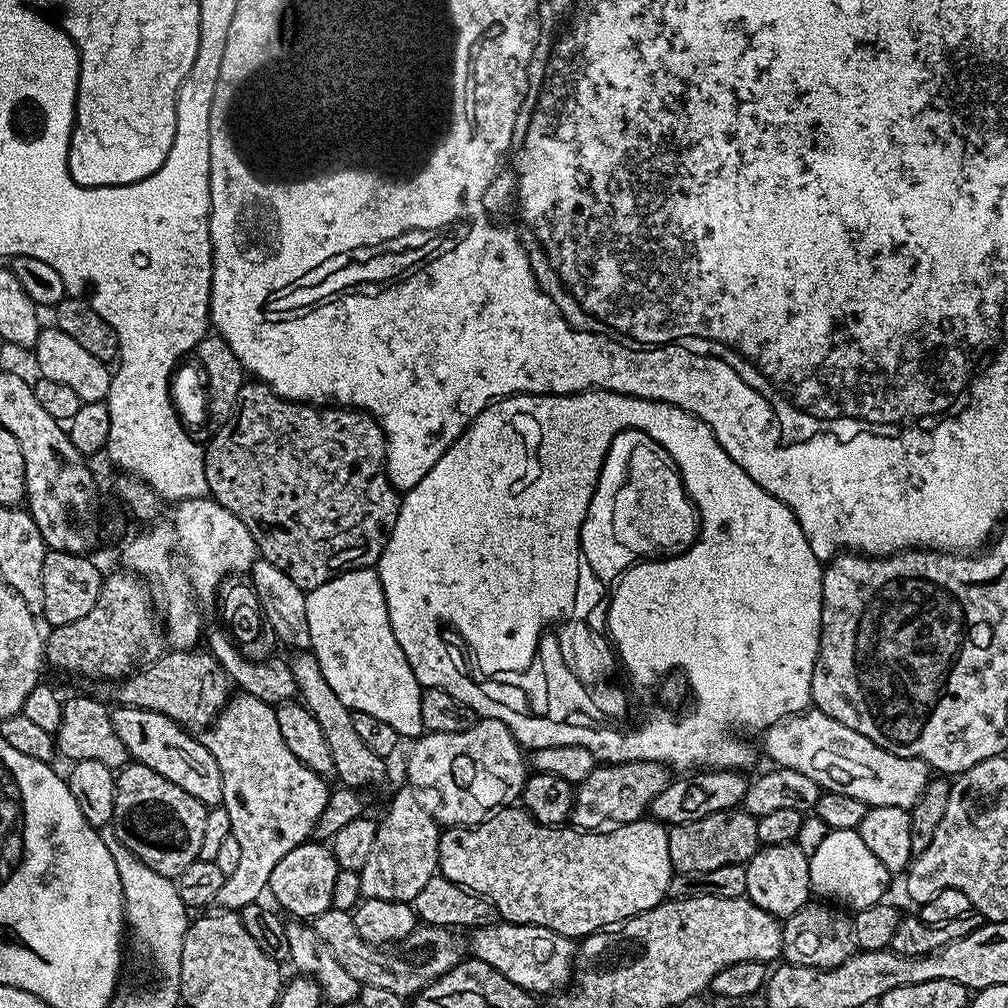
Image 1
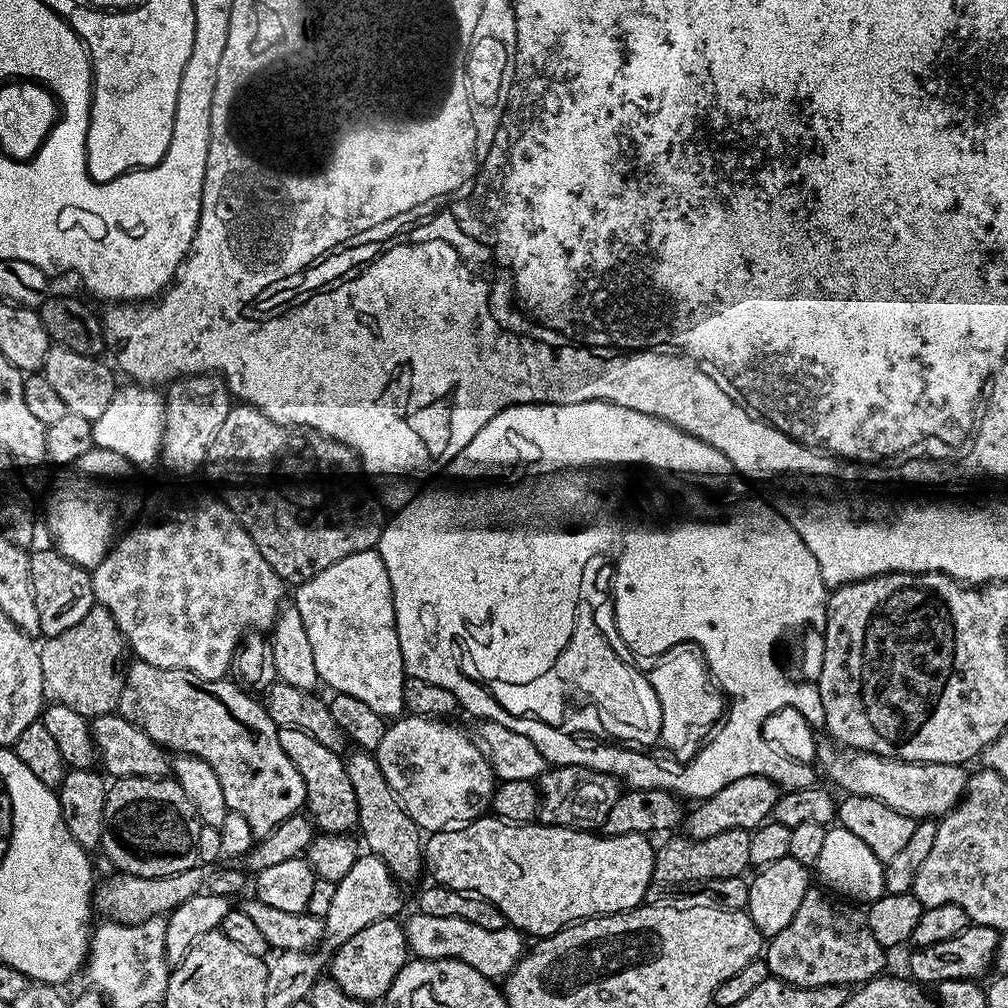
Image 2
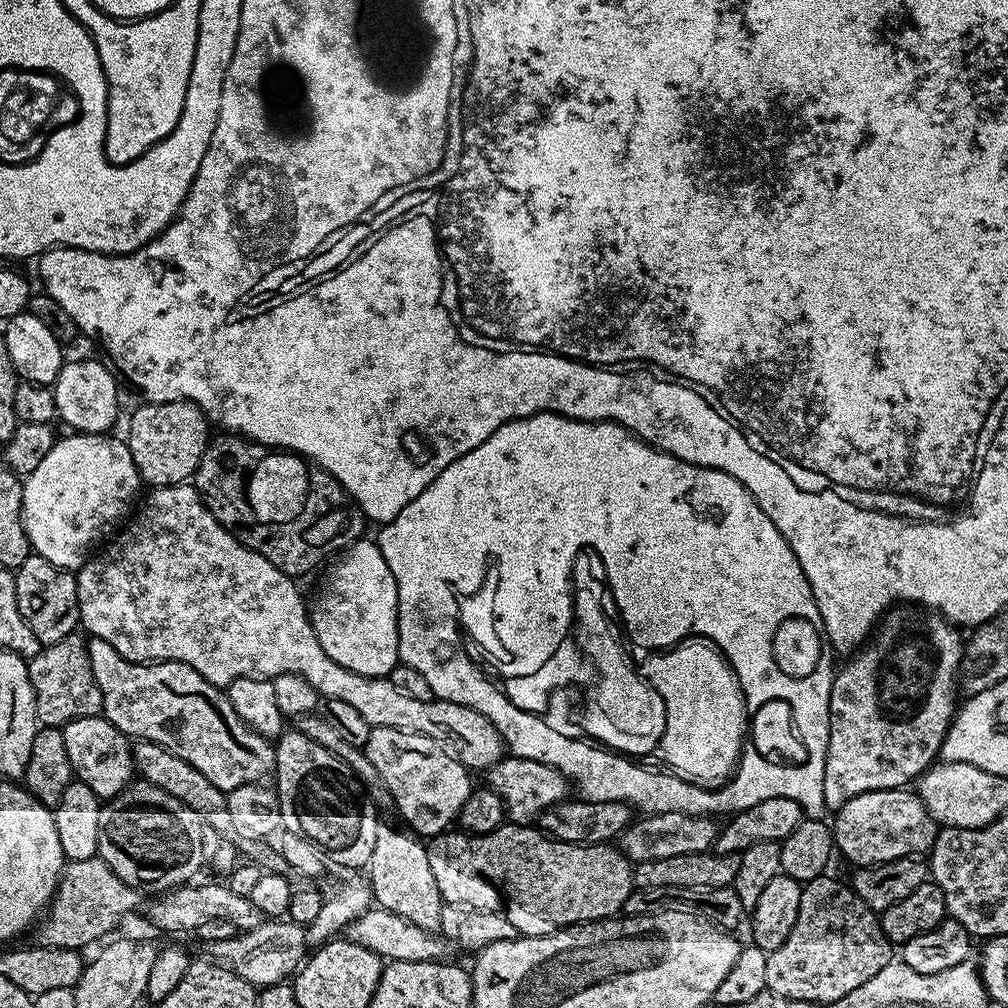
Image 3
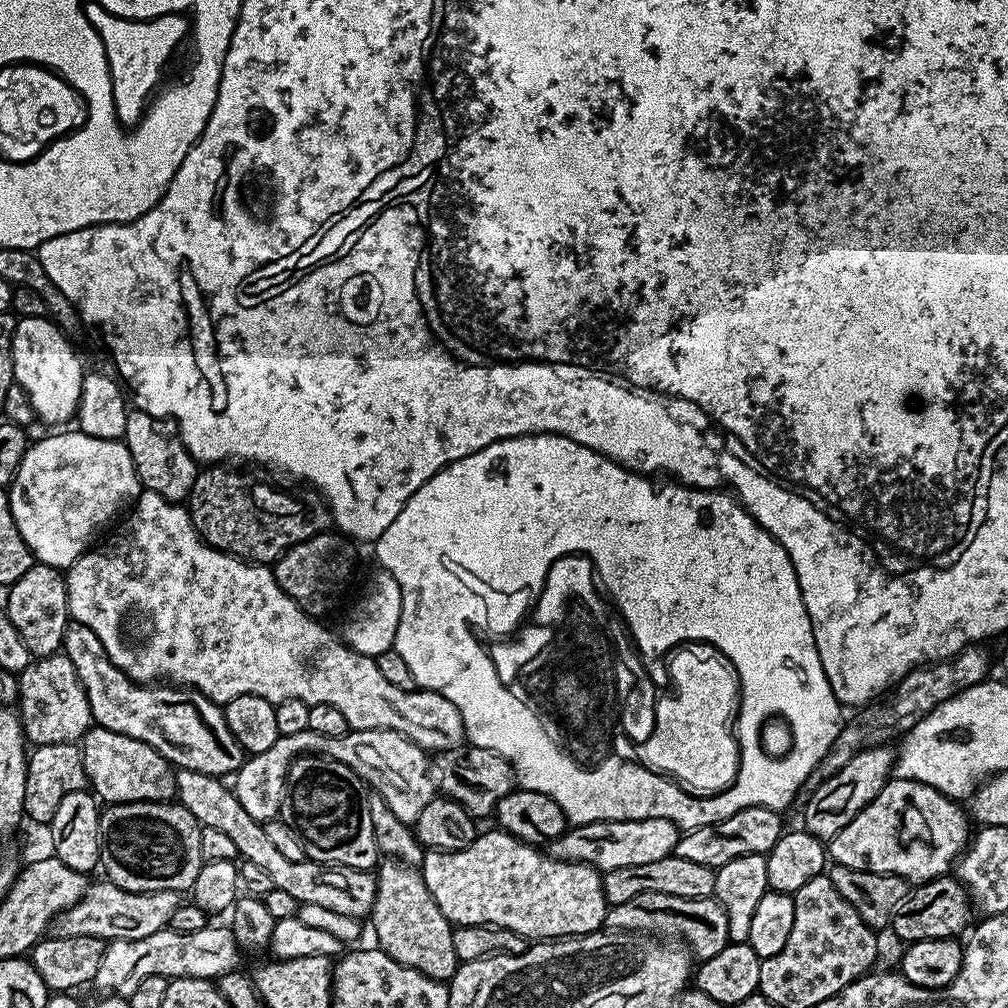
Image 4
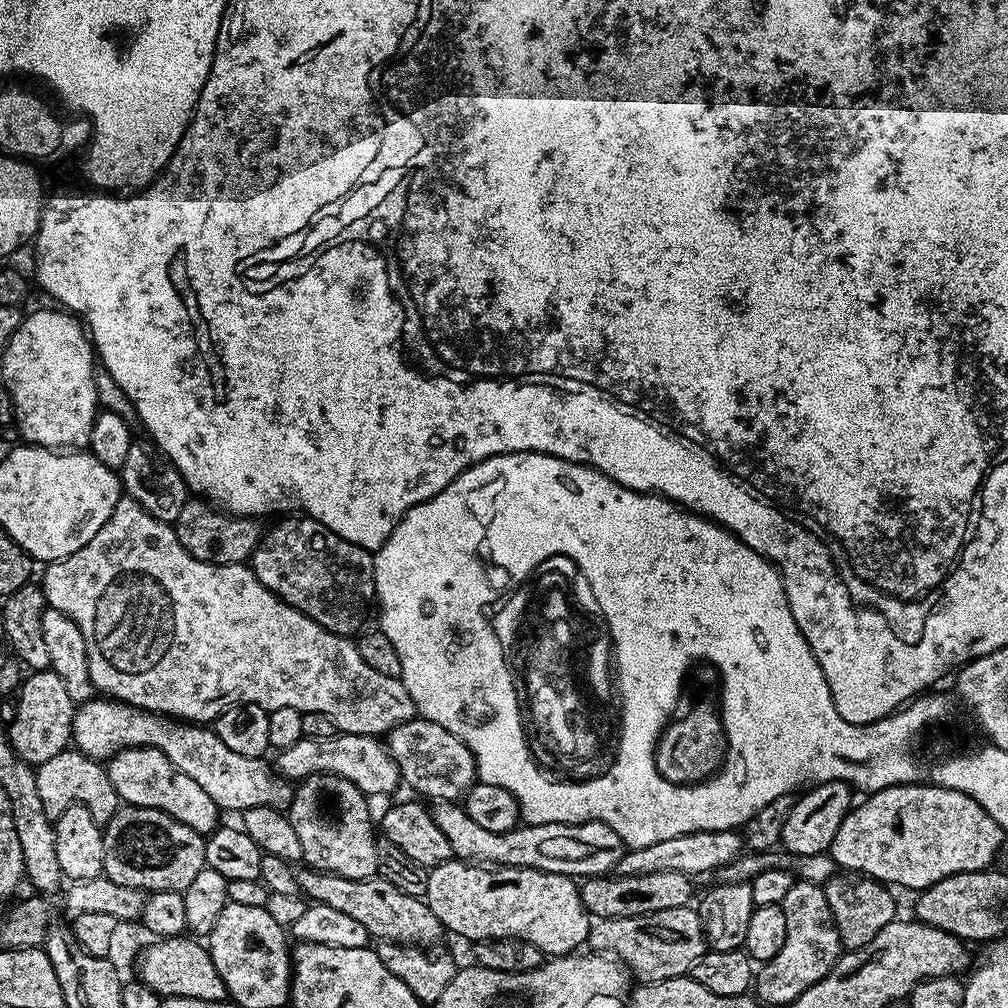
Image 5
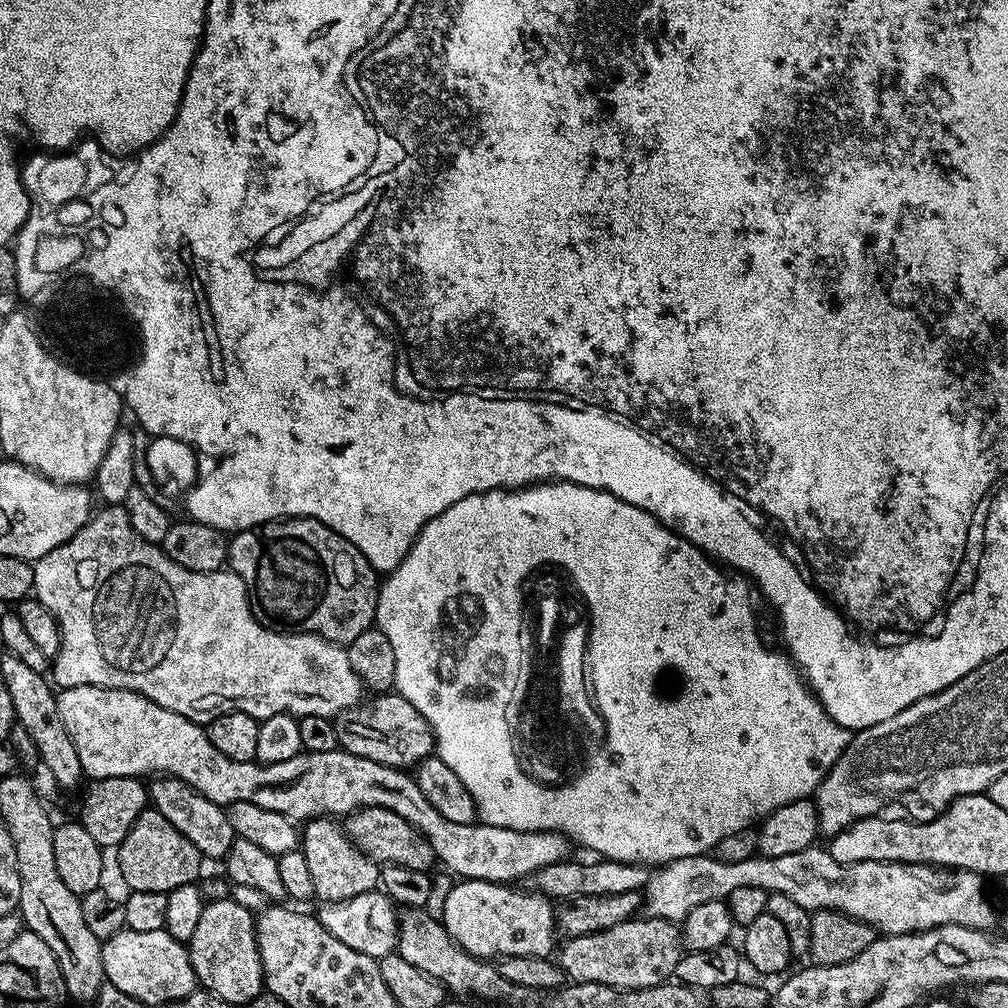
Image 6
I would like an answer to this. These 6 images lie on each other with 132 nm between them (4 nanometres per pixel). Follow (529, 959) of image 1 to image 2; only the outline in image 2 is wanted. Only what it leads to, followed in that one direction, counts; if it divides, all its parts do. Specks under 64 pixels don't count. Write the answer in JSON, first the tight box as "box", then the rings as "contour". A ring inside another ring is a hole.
{"box":[403,911,526,978],"contour":[[[419,911],[409,920],[405,919],[403,925],[408,950],[413,957],[466,962],[466,966],[474,966],[478,974],[489,978],[509,976],[526,955],[525,937],[511,926],[502,930],[485,930],[482,926],[474,926],[474,922],[466,922],[466,918],[430,918],[430,914]]]}

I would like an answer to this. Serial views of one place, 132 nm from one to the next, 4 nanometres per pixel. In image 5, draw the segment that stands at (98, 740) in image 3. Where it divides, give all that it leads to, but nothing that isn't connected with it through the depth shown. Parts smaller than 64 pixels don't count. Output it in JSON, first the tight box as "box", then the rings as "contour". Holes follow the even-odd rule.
{"box":[106,748,222,838],"contour":[[[125,748],[123,752],[117,752],[115,756],[111,757],[107,761],[106,767],[110,782],[114,782],[114,790],[120,795],[121,801],[125,805],[134,808],[153,808],[170,814],[170,818],[190,826],[190,830],[194,830],[205,838],[221,827],[222,809],[214,802],[214,798],[210,798],[210,794],[206,794],[206,790],[202,790],[202,786],[198,786],[198,782],[194,782],[194,778],[190,778],[190,774],[182,774],[182,770],[178,770],[178,766],[174,766],[174,762],[170,758],[166,758],[160,748]]]}

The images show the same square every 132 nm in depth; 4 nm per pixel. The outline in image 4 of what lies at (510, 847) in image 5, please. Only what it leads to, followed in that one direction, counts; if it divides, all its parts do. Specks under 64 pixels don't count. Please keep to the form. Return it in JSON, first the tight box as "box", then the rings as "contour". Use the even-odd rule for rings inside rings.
{"box":[546,818,681,873],"contour":[[[666,818],[599,820],[569,827],[568,831],[547,845],[546,851],[556,860],[589,864],[601,873],[606,873],[622,870],[622,866],[643,866],[646,862],[658,862],[658,858],[673,855],[681,835],[678,825]]]}

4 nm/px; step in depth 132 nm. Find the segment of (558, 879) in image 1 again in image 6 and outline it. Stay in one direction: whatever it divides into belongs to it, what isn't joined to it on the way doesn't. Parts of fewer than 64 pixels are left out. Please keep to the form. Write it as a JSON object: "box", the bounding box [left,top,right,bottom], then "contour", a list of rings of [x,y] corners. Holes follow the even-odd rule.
{"box":[444,879,558,962],"contour":[[[461,879],[444,896],[444,929],[457,946],[480,960],[492,962],[506,956],[551,957],[558,944],[553,901],[539,892],[519,892],[516,888],[485,880]]]}

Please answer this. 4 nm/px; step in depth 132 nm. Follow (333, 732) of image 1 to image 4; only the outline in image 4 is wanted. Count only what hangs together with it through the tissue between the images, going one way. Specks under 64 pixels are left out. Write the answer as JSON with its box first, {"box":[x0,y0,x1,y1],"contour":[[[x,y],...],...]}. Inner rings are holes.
{"box":[370,859,458,982],"contour":[[[385,859],[375,869],[375,874],[376,901],[370,913],[370,921],[372,920],[372,928],[376,931],[377,941],[375,940],[375,943],[380,951],[390,958],[394,958],[394,962],[426,974],[426,978],[441,982],[451,981],[452,975],[455,974],[458,967],[458,961],[454,954],[454,938],[452,937],[454,926],[444,917],[442,910],[438,910],[438,902],[434,902],[430,890],[426,890],[423,875],[415,868],[390,859]]]}

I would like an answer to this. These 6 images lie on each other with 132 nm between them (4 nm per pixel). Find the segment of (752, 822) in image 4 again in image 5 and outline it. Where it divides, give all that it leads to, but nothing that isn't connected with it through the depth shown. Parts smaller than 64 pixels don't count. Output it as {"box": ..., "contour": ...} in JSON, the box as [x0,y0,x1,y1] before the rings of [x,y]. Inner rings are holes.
{"box":[614,830,745,878],"contour":[[[736,830],[682,834],[678,838],[666,838],[663,842],[654,842],[654,846],[628,848],[624,857],[617,862],[614,872],[618,876],[637,876],[654,874],[657,870],[678,870],[678,874],[699,878],[703,872],[715,873],[730,862],[734,862],[745,848],[745,837]]]}

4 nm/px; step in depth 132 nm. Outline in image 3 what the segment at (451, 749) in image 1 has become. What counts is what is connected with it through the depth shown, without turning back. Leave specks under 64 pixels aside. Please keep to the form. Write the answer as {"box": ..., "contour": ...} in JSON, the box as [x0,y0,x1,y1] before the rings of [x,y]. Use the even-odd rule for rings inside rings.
{"box":[364,728,474,838],"contour":[[[372,728],[364,744],[366,758],[390,790],[397,809],[408,808],[403,823],[415,835],[431,838],[447,832],[459,817],[462,806],[470,798],[474,783],[469,769],[459,764],[434,738],[417,732],[403,732],[393,728]]]}

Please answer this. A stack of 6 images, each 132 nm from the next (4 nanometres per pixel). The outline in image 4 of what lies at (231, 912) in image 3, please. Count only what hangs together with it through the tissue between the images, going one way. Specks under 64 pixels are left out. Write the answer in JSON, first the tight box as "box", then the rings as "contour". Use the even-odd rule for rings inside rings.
{"box":[50,882,182,942],"contour":[[[111,882],[103,883],[89,883],[88,889],[77,904],[52,919],[50,929],[52,936],[58,938],[93,936],[105,942],[150,938],[150,934],[165,931],[171,925],[174,914],[182,907],[182,896],[179,892],[170,890],[131,892],[122,890]]]}

